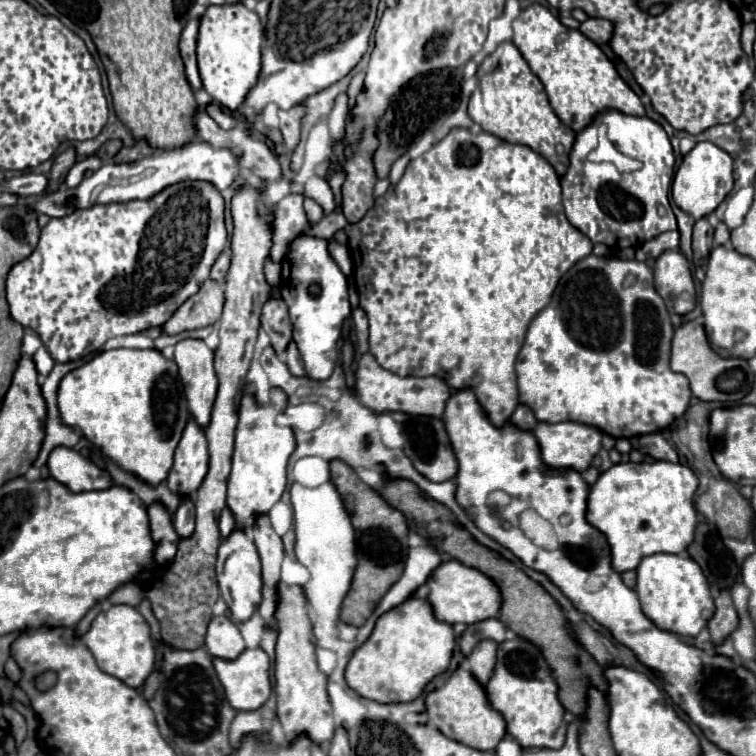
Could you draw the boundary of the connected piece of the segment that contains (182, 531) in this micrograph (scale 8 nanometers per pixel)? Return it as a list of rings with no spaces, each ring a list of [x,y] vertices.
[[[182,498],[176,514],[174,514],[174,528],[178,536],[186,538],[194,532],[194,502],[192,498]]]

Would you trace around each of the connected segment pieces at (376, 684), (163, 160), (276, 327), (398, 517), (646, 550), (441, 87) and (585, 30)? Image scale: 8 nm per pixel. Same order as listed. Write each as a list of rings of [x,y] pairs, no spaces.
[[[408,598],[382,614],[372,636],[354,650],[346,666],[346,682],[356,694],[374,702],[390,704],[416,700],[434,676],[448,670],[454,644],[452,626],[438,622],[426,600]]]
[[[192,140],[180,148],[158,150],[156,154],[144,156],[134,164],[104,164],[92,176],[84,178],[80,186],[56,190],[52,194],[40,194],[28,198],[26,204],[38,214],[48,214],[50,218],[62,218],[72,214],[78,208],[90,208],[94,204],[108,202],[130,202],[130,200],[146,200],[170,184],[182,180],[206,180],[214,184],[218,190],[228,188],[238,176],[238,156],[232,154],[230,148],[212,148],[204,140]]]
[[[268,300],[262,308],[260,322],[270,336],[270,344],[276,354],[284,352],[292,342],[292,322],[288,318],[288,306],[284,304],[284,300]]]
[[[342,460],[330,462],[332,482],[338,488],[348,514],[352,516],[352,524],[356,530],[358,544],[358,568],[352,580],[352,588],[342,602],[340,620],[352,626],[362,626],[372,610],[378,606],[380,598],[390,590],[390,586],[402,576],[406,552],[408,552],[408,524],[400,510],[392,508],[376,490],[356,476],[356,472]]]
[[[626,462],[598,476],[588,494],[586,520],[606,536],[612,566],[618,574],[636,570],[644,556],[656,552],[680,554],[688,548],[698,523],[694,508],[696,488],[696,474],[688,466],[672,462]]]
[[[440,70],[440,72],[428,72],[422,76],[412,78],[394,98],[390,108],[386,110],[382,122],[378,124],[378,138],[380,146],[374,154],[374,166],[378,178],[386,178],[390,172],[390,166],[394,160],[398,160],[404,152],[408,152],[410,144],[422,136],[440,116],[446,112],[454,112],[460,104],[460,84],[462,84],[462,72],[460,70]]]
[[[588,18],[586,22],[580,24],[578,30],[580,30],[586,38],[590,38],[592,42],[596,42],[598,46],[600,46],[600,44],[606,44],[606,42],[612,38],[612,22],[602,20],[602,18]]]

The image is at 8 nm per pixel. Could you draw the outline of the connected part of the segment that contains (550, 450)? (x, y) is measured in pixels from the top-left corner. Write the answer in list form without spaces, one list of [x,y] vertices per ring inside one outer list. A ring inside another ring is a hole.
[[[538,422],[534,436],[538,438],[542,460],[550,468],[572,468],[584,472],[602,448],[600,430],[576,422]]]

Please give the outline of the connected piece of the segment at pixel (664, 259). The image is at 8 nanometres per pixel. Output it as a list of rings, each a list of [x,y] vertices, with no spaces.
[[[666,250],[654,264],[656,292],[664,298],[666,308],[676,314],[686,314],[696,304],[696,288],[688,260],[682,252]]]

